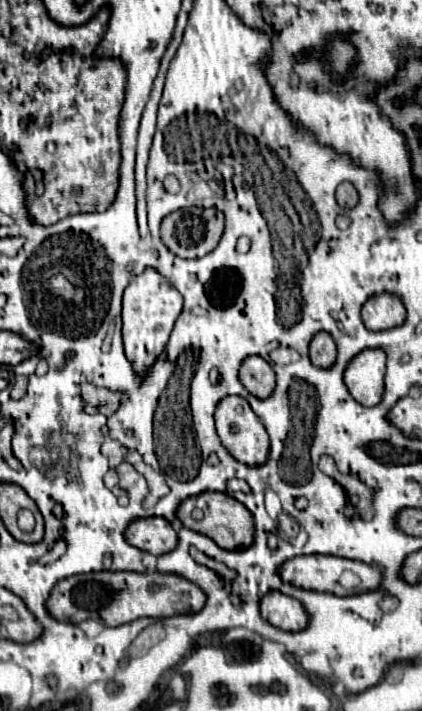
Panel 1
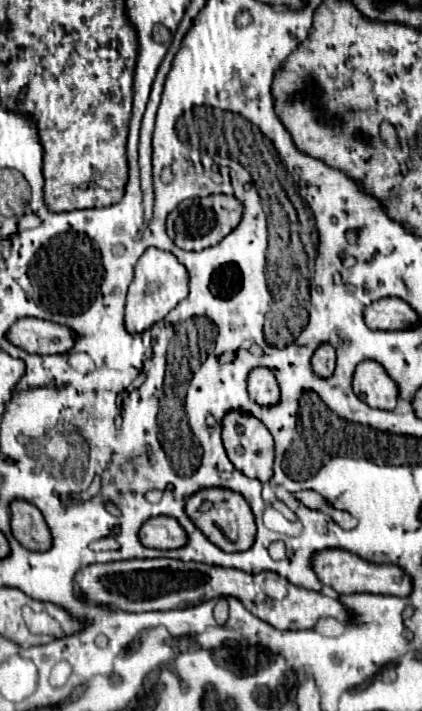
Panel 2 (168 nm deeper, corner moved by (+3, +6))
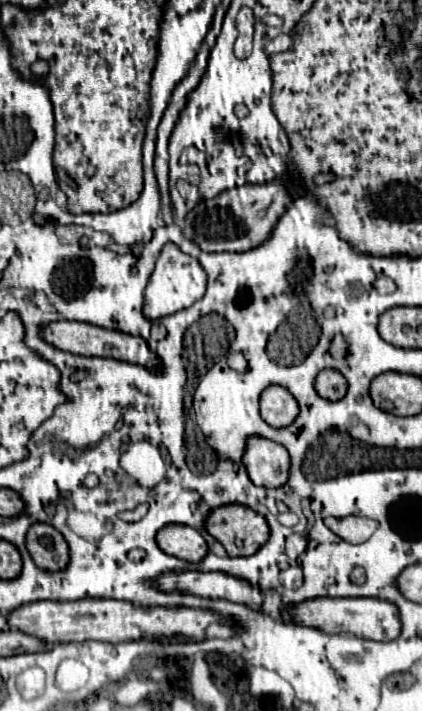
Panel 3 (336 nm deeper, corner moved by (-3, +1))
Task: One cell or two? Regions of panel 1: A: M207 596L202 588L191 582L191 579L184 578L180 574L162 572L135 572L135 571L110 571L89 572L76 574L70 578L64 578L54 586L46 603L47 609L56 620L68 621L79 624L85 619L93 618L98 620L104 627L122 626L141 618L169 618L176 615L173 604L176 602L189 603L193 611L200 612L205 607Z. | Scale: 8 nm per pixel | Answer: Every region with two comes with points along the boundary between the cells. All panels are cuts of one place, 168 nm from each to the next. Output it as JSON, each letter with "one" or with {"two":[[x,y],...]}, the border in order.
{"A":"one"}

